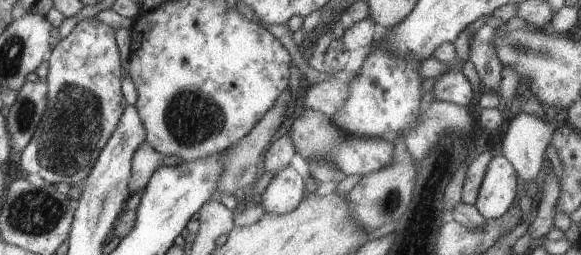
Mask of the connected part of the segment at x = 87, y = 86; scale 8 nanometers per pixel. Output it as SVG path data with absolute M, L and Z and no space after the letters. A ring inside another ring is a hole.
M87 18L76 24L72 33L52 49L47 61L50 65L46 85L48 87L46 110L32 140L20 155L20 167L26 173L37 174L45 184L78 183L90 175L104 145L118 127L118 121L128 103L121 93L121 59L115 37L116 31L100 21Z

